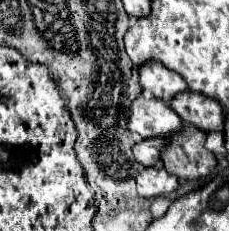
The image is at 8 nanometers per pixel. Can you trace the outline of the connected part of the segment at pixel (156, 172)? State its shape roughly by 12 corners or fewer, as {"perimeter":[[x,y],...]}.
{"perimeter":[[163,167],[137,175],[137,193],[145,199],[171,193],[177,177]]}

